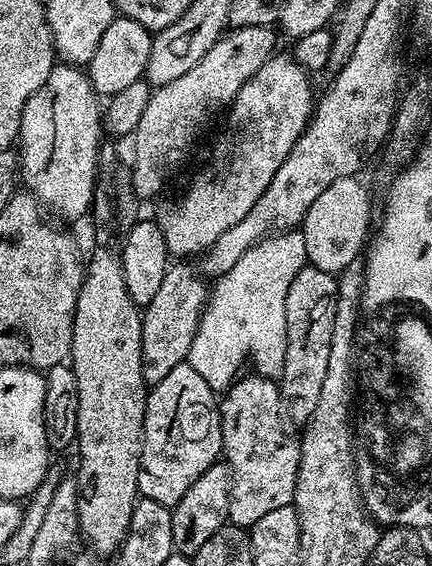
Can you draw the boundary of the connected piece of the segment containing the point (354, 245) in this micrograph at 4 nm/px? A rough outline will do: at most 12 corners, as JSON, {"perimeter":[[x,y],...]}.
{"perimeter":[[356,176],[317,195],[300,225],[307,262],[338,275],[371,231]]}

